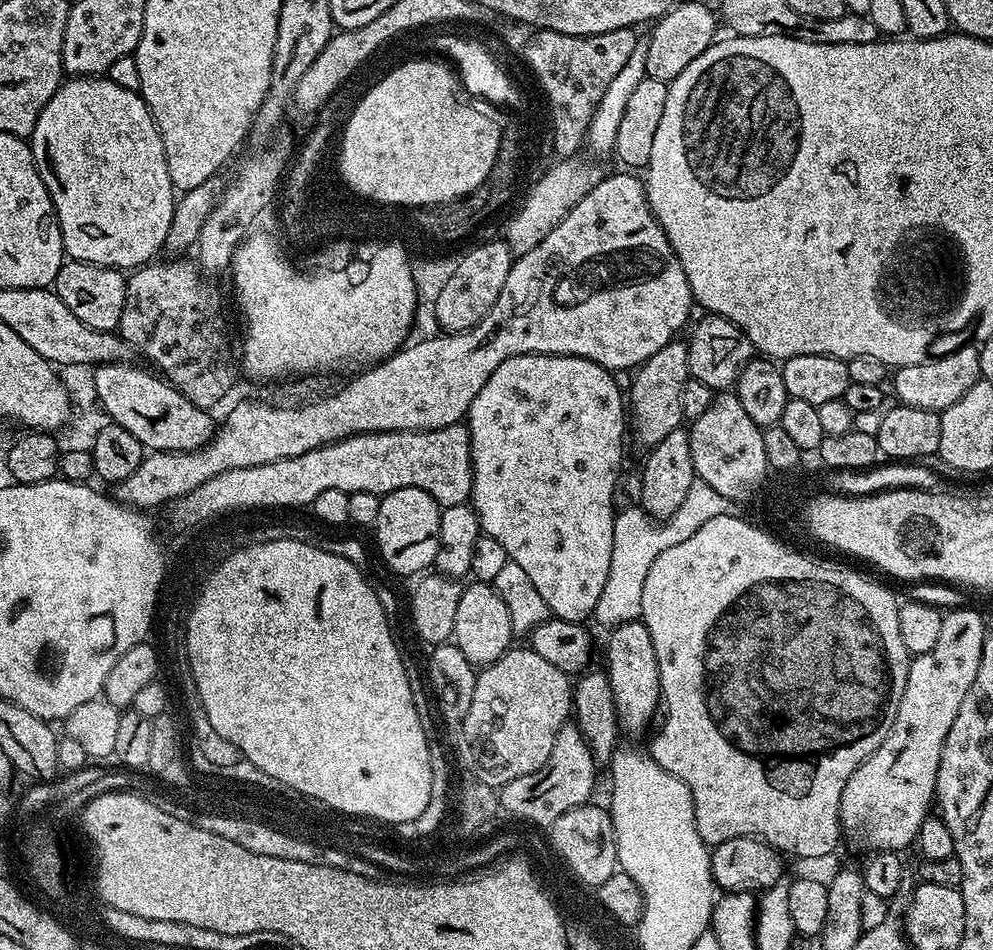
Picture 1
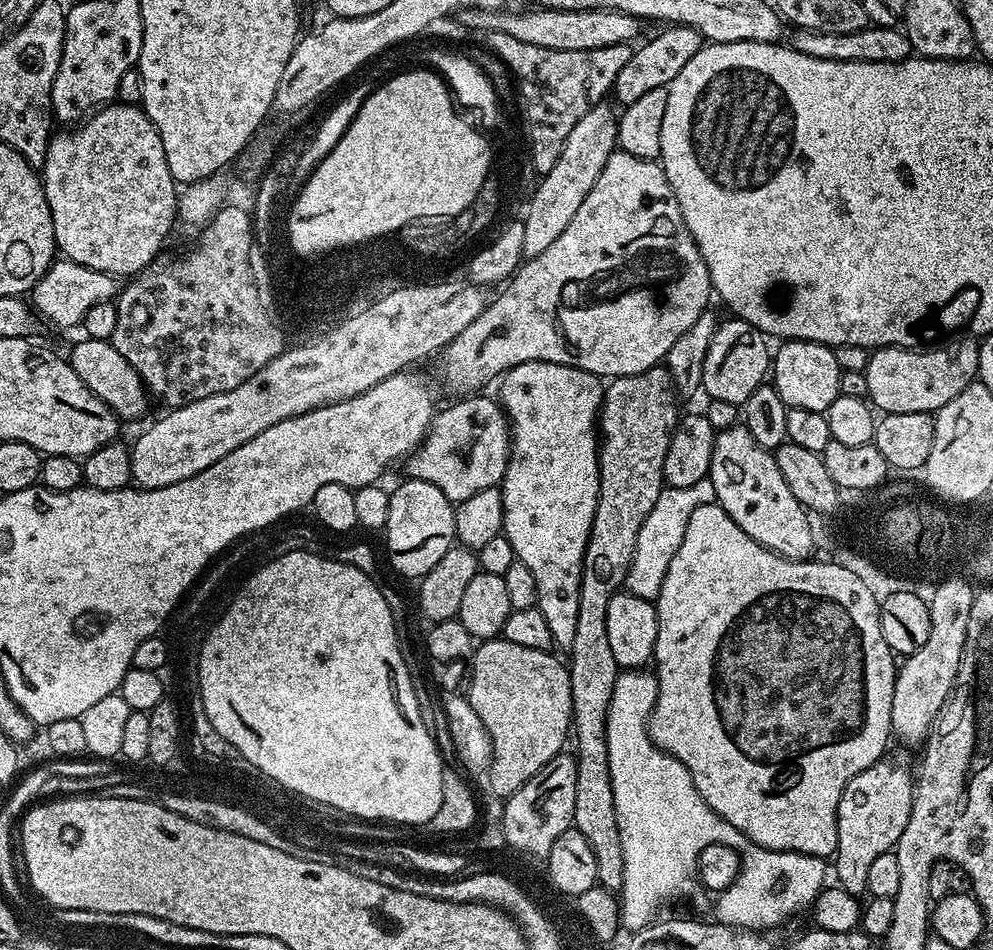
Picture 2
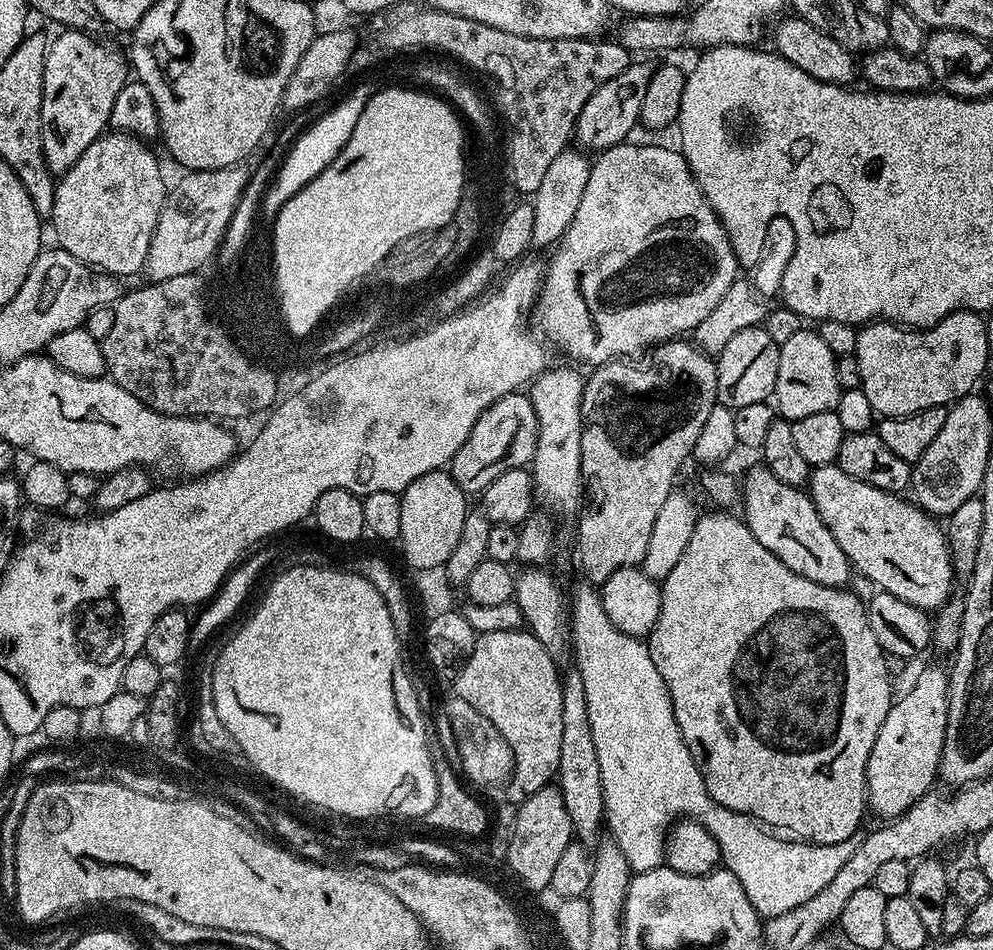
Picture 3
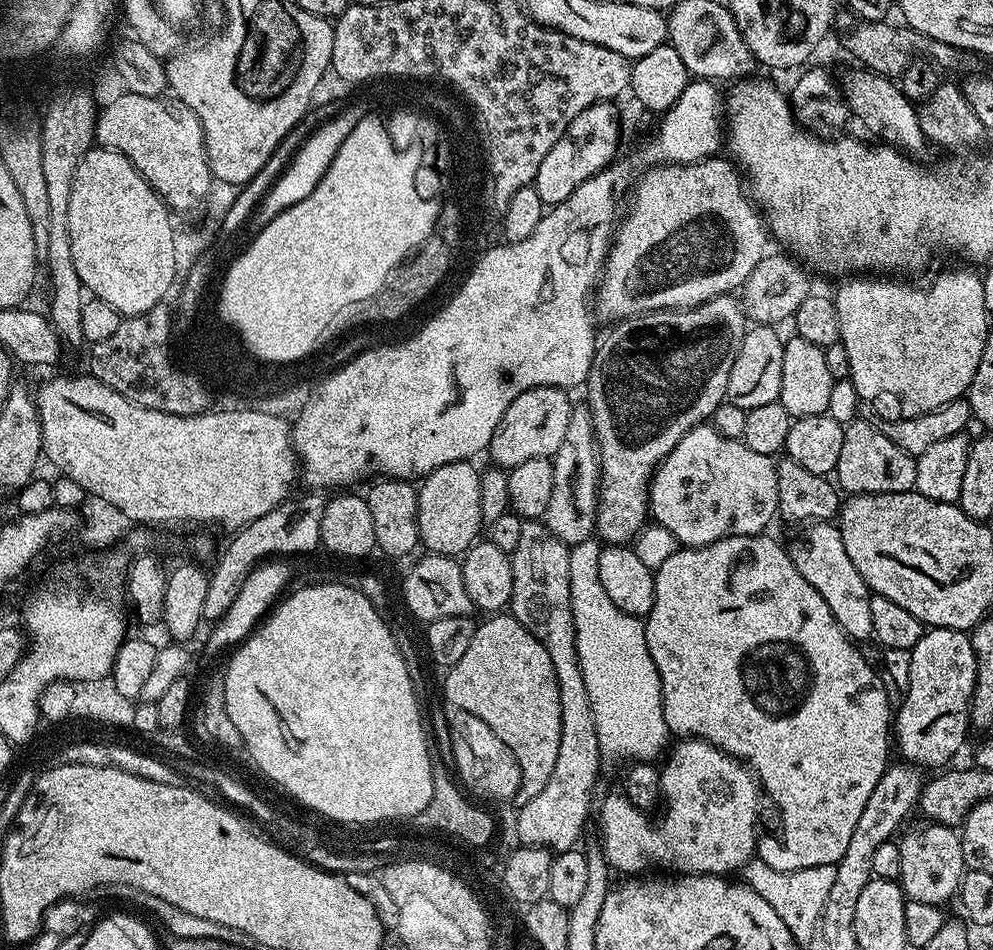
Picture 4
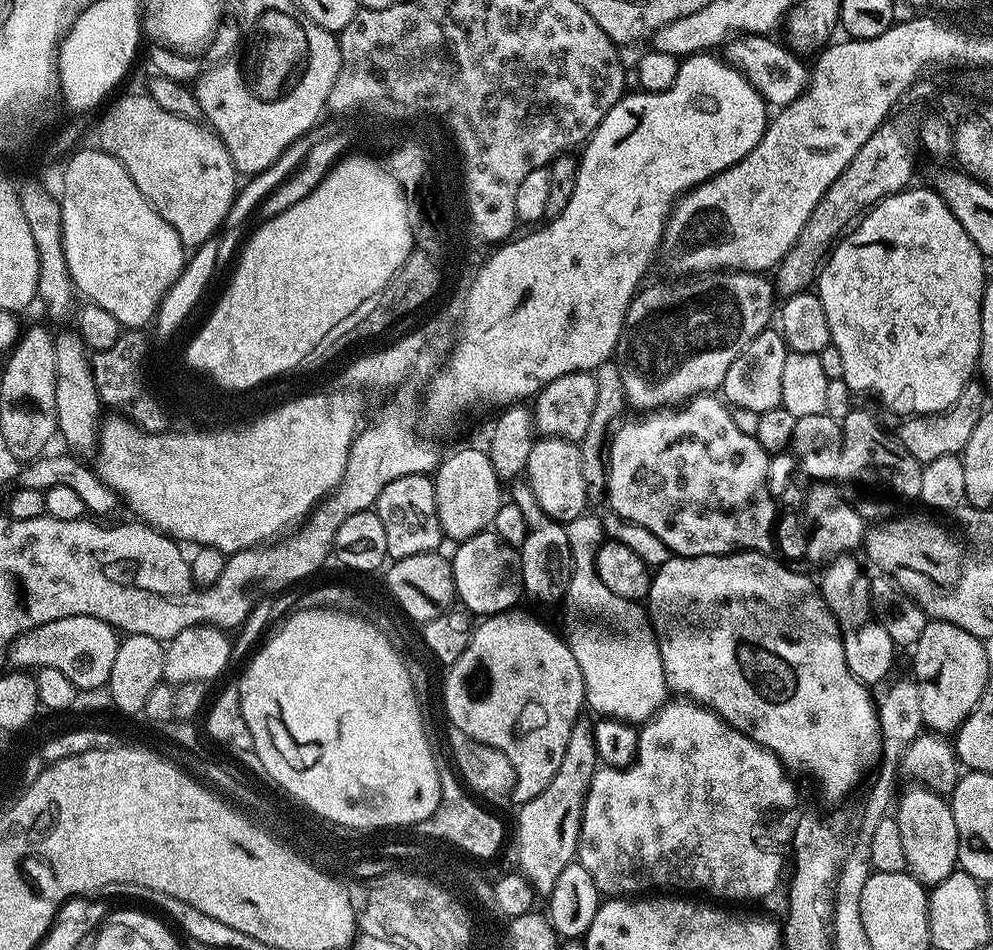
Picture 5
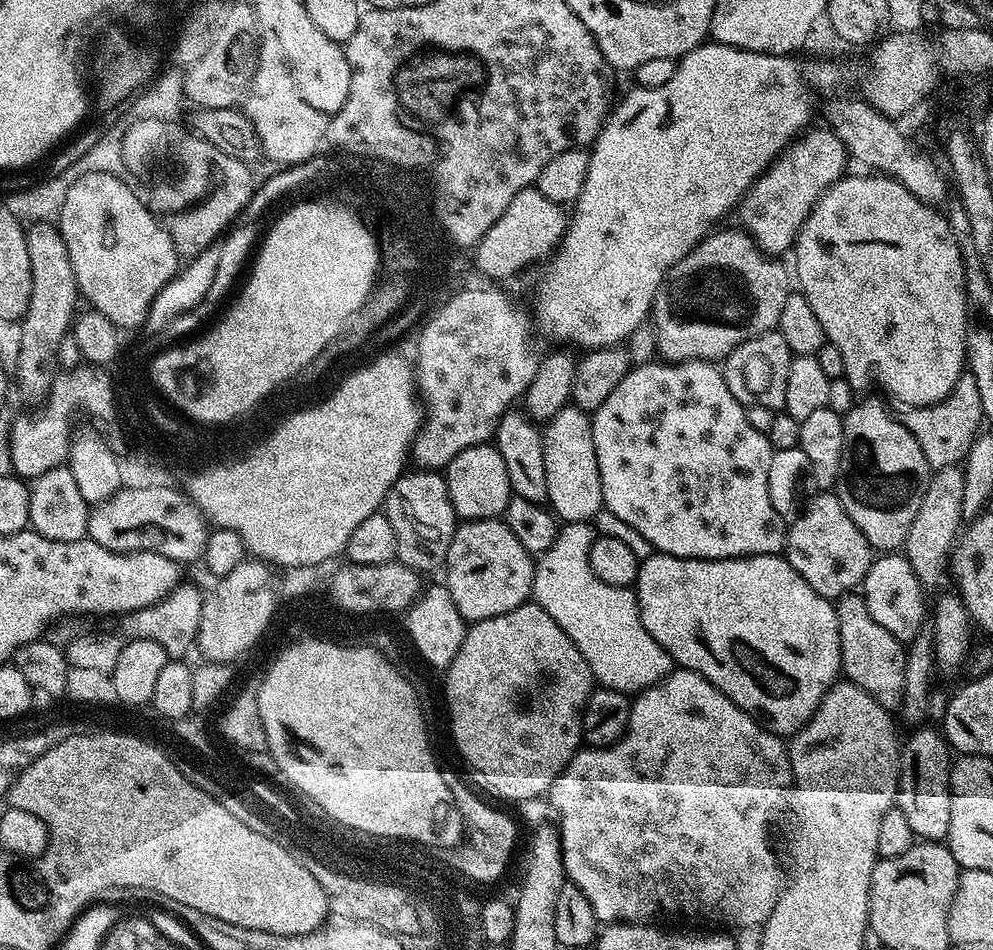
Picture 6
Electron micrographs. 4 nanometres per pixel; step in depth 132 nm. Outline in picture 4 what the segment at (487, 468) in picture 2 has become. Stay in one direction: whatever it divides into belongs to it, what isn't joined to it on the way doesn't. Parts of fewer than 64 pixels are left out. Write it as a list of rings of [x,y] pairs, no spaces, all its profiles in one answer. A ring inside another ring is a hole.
[[[531,388],[518,394],[494,430],[494,438],[487,450],[487,455],[492,456],[491,463],[511,470],[522,462],[552,458],[570,423],[574,404],[573,401],[568,401],[568,396],[569,393],[562,388]]]

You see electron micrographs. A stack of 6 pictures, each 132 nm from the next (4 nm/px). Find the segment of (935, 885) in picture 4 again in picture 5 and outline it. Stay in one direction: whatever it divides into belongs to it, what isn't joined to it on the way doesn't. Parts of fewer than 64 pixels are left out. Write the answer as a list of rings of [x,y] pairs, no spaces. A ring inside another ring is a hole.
[[[927,786],[899,793],[894,815],[906,853],[907,871],[925,885],[942,882],[958,868],[958,830],[954,826],[951,803],[939,791]],[[944,798],[944,800],[943,800]]]

